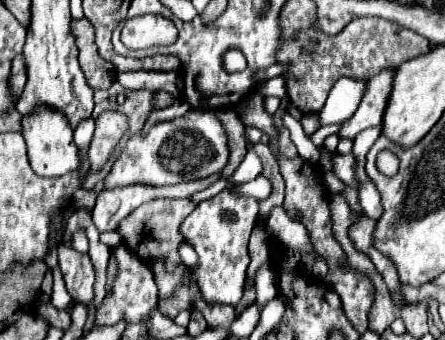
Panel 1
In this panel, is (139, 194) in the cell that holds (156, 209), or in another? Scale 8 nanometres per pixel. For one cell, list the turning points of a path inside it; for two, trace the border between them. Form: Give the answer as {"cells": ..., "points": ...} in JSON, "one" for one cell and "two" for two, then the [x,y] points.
{"cells":"two","points":[[115,231],[121,220],[124,220],[139,206],[151,200],[159,198],[189,198]]}

